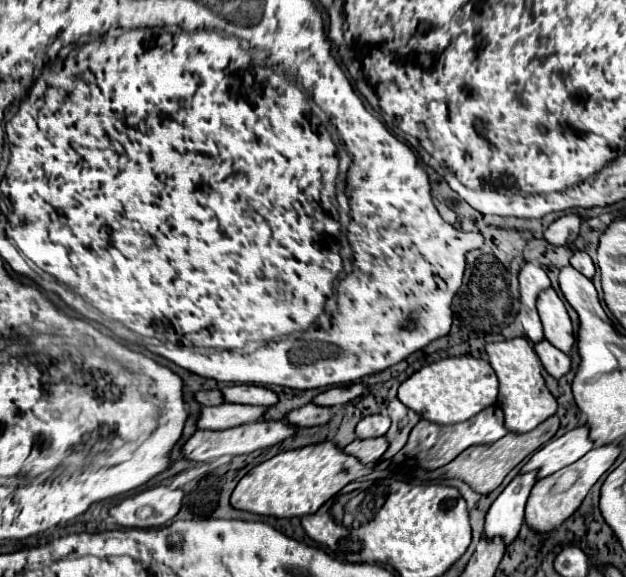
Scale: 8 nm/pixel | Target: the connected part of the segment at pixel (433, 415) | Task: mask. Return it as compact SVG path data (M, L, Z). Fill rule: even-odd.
M472 356L446 358L424 366L416 374L412 374L404 384L400 384L398 398L404 406L414 410L424 420L436 424L458 424L470 420L472 416L496 402L498 378L488 360Z

